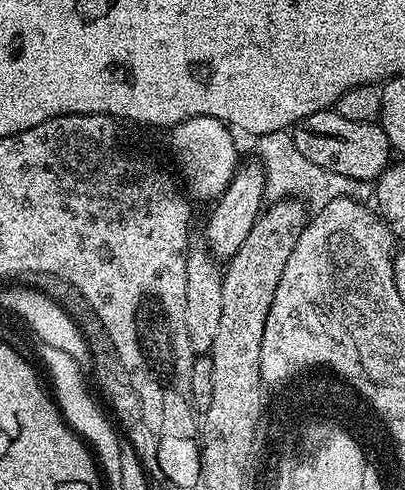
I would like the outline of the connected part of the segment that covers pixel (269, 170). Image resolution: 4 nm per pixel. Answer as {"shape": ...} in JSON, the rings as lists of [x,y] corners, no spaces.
{"shape":[[[281,130],[280,132],[268,132],[267,134],[257,135],[255,142],[258,142],[254,146],[255,152],[258,153],[255,154],[257,161],[262,163],[262,167],[266,173],[266,198],[269,199],[271,203],[280,202],[283,198],[296,198],[305,200],[311,207],[314,205],[314,208],[321,208],[337,198],[366,200],[371,197],[372,186],[370,182],[352,180],[348,176],[340,176],[340,172],[328,172],[324,168],[320,168],[320,164],[312,164],[312,160],[308,160],[308,156],[302,155],[300,148],[296,148],[293,133],[285,130]]]}

